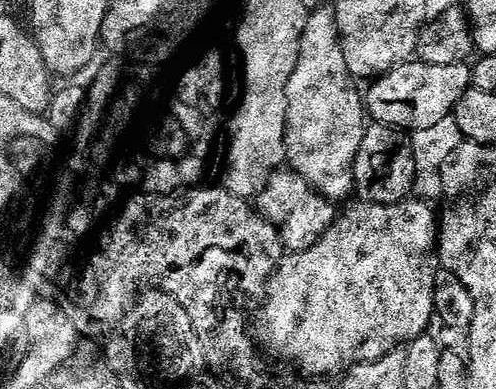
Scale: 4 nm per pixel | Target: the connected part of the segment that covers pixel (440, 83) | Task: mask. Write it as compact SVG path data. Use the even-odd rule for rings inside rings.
M409 59L381 73L363 94L366 113L373 122L390 125L393 129L415 131L434 127L438 119L455 110L458 99L472 84L472 70L463 61L458 63L426 63Z

